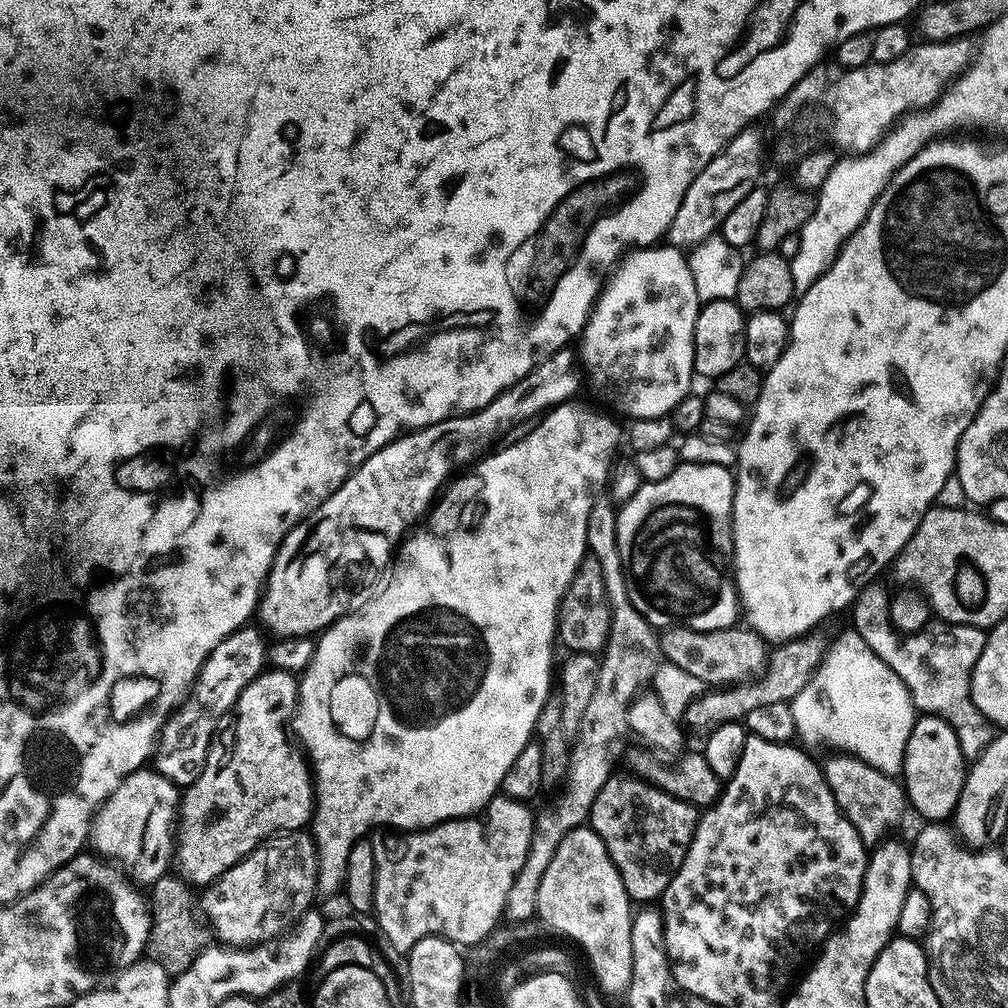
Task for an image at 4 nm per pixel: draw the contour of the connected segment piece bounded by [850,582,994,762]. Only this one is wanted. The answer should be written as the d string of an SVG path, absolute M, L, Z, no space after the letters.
M876 585L861 587L851 605L851 627L902 678L914 706L921 713L929 716L941 716L954 730L958 738L958 746L962 750L965 761L979 759L990 746L994 735L994 726L974 706L972 701L972 671L984 649L985 629L966 626L965 624L944 624L935 628L929 626L915 634L908 634L901 639L892 621L888 619L889 593L884 593Z

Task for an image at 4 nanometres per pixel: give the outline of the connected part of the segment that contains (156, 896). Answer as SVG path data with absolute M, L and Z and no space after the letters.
M166 874L150 885L152 929L148 935L146 952L154 962L161 964L172 978L182 975L196 961L198 954L204 951L206 942L211 941L214 936L213 929L206 926L202 919L197 893L191 891L195 892L188 881L176 874Z

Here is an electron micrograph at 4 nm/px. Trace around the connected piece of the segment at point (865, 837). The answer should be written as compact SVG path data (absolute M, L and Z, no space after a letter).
M832 754L828 761L823 761L824 780L836 799L836 805L842 814L858 830L865 846L875 846L889 835L888 832L906 812L906 793L899 779L887 776L874 766L862 762L857 756Z

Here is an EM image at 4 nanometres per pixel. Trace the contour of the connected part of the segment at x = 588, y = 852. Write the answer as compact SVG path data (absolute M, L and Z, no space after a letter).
M581 826L570 830L566 838L562 838L562 846L554 854L554 862L546 866L546 874L542 874L542 886L538 886L538 906L536 916L544 919L556 932L569 936L574 943L580 944L582 951L588 955L588 964L596 975L595 983L601 993L616 992L625 987L632 973L632 951L630 950L630 926L634 911L633 901L626 894L626 886L622 886L620 872L614 866L602 838L591 826Z

